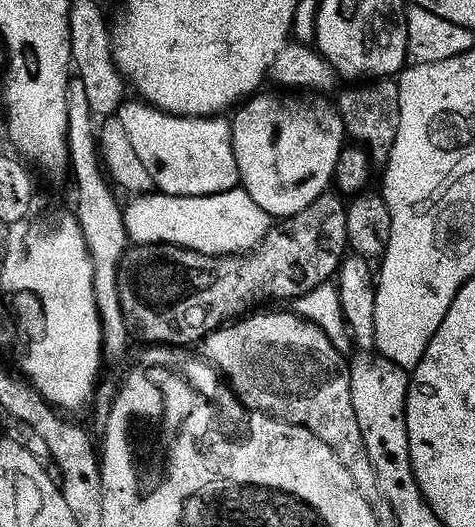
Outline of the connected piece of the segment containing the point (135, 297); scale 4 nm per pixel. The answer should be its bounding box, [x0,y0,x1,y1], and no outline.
[118,190,348,348]

